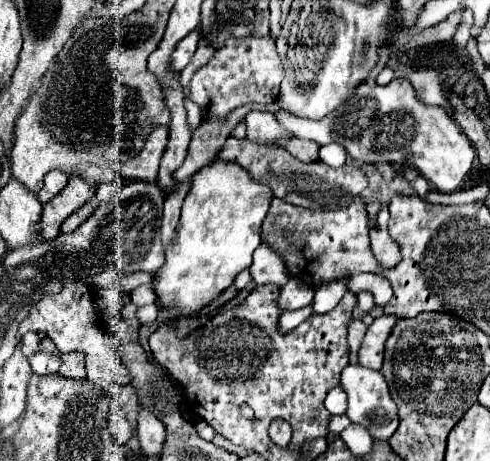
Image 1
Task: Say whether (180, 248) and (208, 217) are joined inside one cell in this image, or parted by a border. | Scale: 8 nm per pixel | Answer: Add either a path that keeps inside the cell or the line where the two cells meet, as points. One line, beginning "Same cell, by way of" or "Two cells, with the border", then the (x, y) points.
Same cell, by way of (198, 235)

